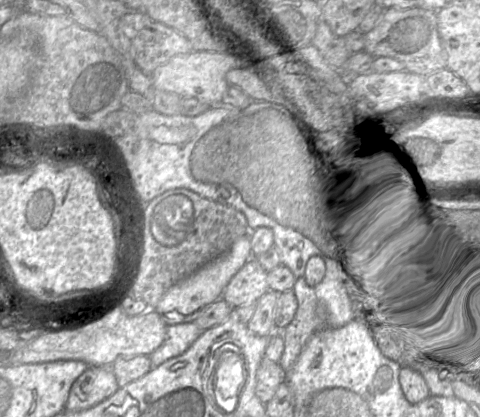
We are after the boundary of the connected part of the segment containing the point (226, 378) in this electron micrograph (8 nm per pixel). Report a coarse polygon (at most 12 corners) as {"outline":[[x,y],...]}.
{"outline":[[222,354],[213,386],[218,399],[240,395],[247,378],[244,358]]}

